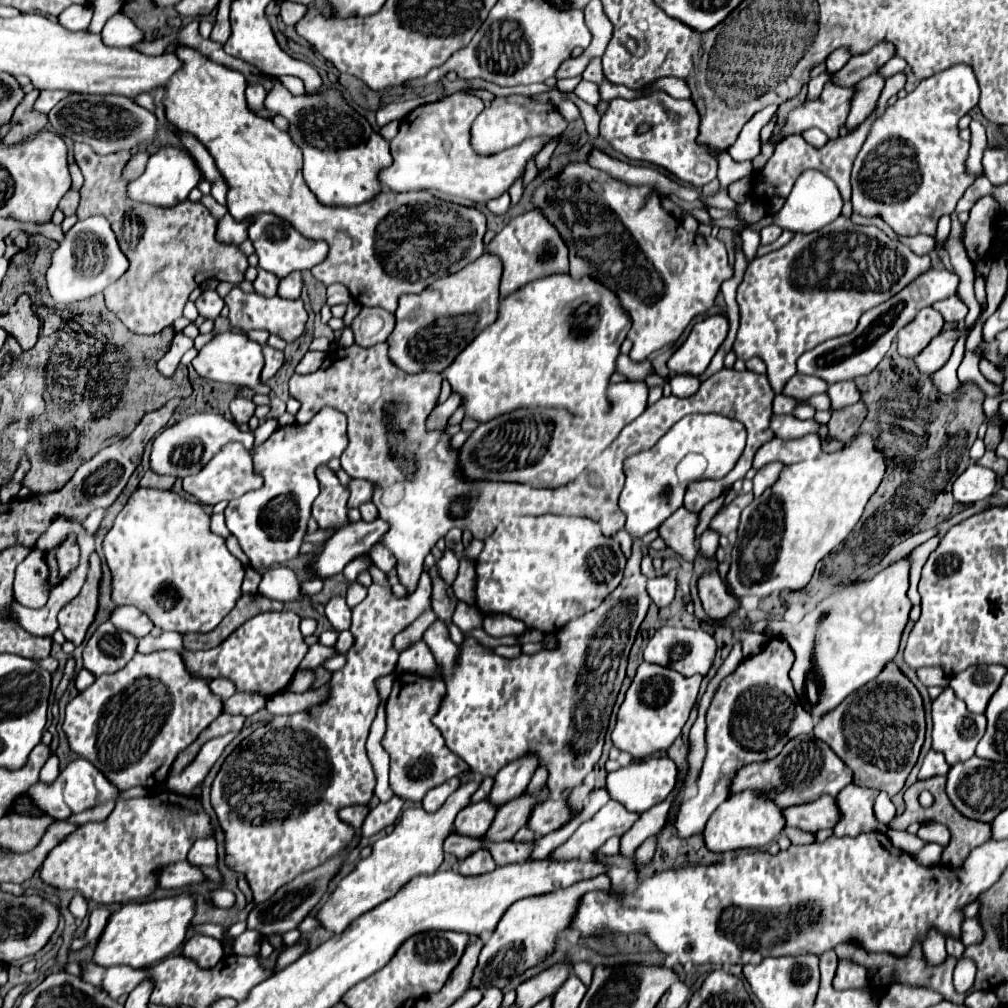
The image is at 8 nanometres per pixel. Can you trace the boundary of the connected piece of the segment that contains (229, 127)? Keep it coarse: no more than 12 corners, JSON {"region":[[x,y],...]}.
{"region":[[189,46],[167,120],[209,150],[235,220],[329,244],[311,270],[361,306],[483,254],[485,216],[425,190],[323,206],[245,76]]}

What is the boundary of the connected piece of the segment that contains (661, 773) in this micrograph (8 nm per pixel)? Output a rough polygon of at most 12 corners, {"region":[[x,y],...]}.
{"region":[[649,758],[609,772],[609,796],[643,814],[675,788],[675,762]]}

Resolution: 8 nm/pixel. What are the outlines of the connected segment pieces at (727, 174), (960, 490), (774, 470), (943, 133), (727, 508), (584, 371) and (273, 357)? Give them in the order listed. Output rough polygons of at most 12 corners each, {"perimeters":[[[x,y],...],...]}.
{"perimeters":[[[717,152],[719,182],[723,188],[751,176],[751,162],[733,162]],[[971,464],[955,482],[955,502],[971,506],[997,490],[995,472]],[[779,462],[757,470],[753,494],[763,494],[775,484],[781,468]],[[971,66],[923,80],[873,122],[853,212],[935,236],[981,176],[959,118]],[[739,494],[723,504],[709,528],[719,536],[737,532],[739,516],[753,494]],[[545,276],[443,372],[465,416],[609,410],[631,318]],[[263,346],[265,368],[261,382],[267,382],[281,368],[283,352]]]}

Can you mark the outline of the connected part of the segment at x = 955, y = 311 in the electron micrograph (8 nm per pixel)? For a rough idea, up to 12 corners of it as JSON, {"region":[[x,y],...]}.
{"region":[[957,296],[939,300],[933,308],[947,324],[959,324],[967,306]]}

